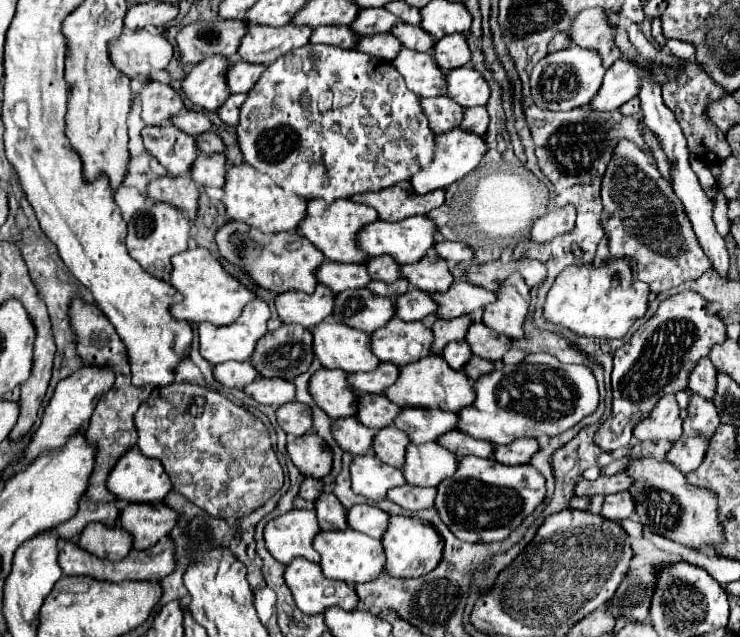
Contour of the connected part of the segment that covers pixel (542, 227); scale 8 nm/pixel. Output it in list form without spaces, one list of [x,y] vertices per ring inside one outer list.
[[[568,205],[562,209],[548,211],[540,219],[534,221],[534,225],[530,229],[530,241],[548,243],[558,235],[570,233],[574,227],[574,219],[576,219],[576,211],[574,211],[574,207],[568,207]]]

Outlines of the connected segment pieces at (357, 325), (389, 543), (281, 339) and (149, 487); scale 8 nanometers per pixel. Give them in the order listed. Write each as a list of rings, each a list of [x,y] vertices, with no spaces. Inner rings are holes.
[[[348,289],[334,297],[332,317],[338,323],[346,323],[354,329],[372,333],[376,327],[388,323],[394,315],[394,303],[390,299],[372,295],[368,289]]]
[[[390,515],[388,529],[382,535],[382,547],[384,547],[384,555],[386,555],[384,571],[392,577],[408,579],[408,577],[420,577],[424,573],[432,571],[432,567],[436,567],[436,563],[440,563],[444,543],[440,539],[438,531],[434,527],[428,527],[428,523],[424,523],[422,519],[406,517],[406,515]]]
[[[282,325],[280,329],[266,333],[264,337],[258,339],[256,351],[250,357],[250,363],[254,365],[254,369],[258,371],[260,377],[266,379],[286,379],[292,381],[296,375],[302,375],[310,363],[312,363],[314,355],[312,355],[312,333],[308,329],[304,329],[302,325]]]
[[[128,449],[112,467],[106,487],[116,499],[130,503],[154,503],[162,501],[172,489],[162,463],[156,459],[144,459],[140,451]]]

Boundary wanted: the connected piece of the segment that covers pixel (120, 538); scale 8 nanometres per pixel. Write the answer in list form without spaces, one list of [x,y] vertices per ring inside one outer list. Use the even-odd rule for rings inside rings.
[[[98,523],[86,527],[76,545],[100,559],[120,561],[132,549],[132,539],[122,527],[102,527]]]

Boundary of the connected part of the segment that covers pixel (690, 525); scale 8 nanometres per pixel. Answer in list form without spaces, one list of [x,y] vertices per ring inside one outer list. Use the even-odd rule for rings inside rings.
[[[654,457],[632,459],[626,473],[632,477],[628,493],[634,497],[636,513],[644,527],[688,547],[714,547],[722,541],[724,533],[716,521],[716,495],[712,495],[712,491],[692,487],[676,467]]]

